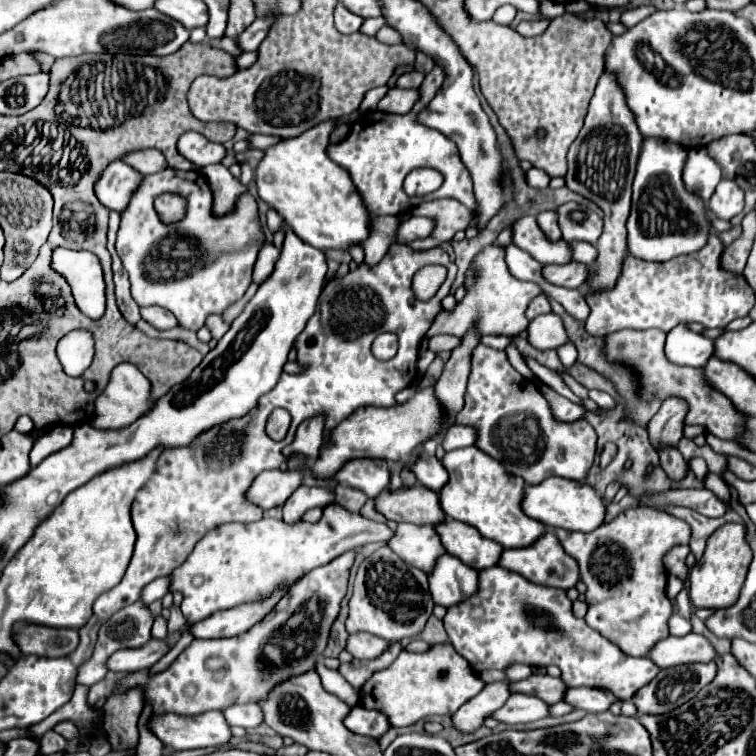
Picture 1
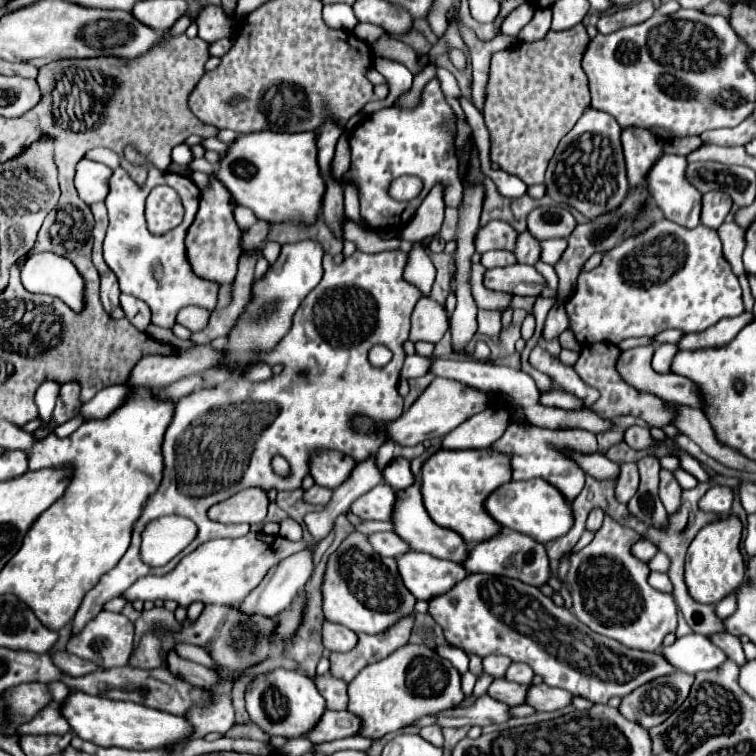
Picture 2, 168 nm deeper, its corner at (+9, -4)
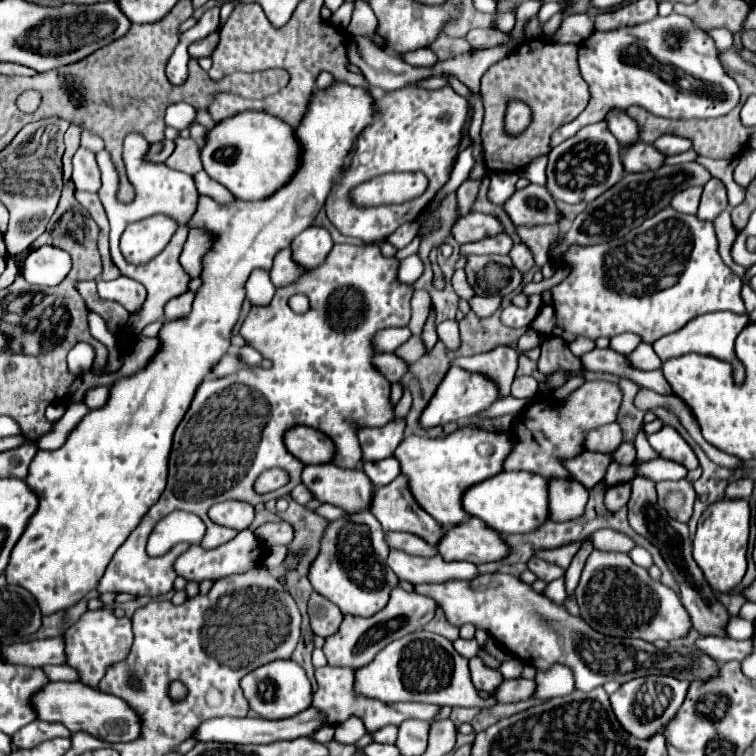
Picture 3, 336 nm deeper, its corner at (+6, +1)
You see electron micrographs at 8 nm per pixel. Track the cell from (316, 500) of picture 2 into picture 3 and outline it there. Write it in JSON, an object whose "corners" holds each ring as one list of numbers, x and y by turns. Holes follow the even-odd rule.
{"corners":[[298,485,296,489,292,489,292,499,294,501,298,501,300,505,308,505,312,499,314,499,314,495,312,495,312,491,310,489,306,489,304,485]]}

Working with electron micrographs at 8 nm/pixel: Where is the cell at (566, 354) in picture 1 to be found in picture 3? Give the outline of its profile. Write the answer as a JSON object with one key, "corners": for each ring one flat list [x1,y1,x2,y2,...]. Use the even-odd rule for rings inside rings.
{"corners":[[580,336,572,343,568,344,569,349,574,355,584,355,595,348,595,342,586,337]]}

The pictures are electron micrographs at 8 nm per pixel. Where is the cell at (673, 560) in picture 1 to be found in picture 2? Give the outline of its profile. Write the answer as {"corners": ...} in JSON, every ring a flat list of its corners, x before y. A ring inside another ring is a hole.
{"corners":[[637,540,633,544,633,556,639,558,641,562,649,562,655,554,657,554,657,548,651,542,647,542,647,540]]}

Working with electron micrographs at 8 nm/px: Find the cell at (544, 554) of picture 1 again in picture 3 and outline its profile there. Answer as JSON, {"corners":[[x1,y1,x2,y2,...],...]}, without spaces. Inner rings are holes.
{"corners":[[472,517,464,525,446,531,438,553,446,561,468,561,474,565,498,563,512,553,506,539,490,529,482,519]]}

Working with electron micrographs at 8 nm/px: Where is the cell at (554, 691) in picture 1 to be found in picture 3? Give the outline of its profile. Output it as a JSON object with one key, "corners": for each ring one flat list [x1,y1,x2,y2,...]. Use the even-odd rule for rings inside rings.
{"corners":[[478,657,470,659,470,673,472,673,474,687,478,691,486,691,486,693,494,693,502,685,502,681,504,681,500,671,486,667]]}

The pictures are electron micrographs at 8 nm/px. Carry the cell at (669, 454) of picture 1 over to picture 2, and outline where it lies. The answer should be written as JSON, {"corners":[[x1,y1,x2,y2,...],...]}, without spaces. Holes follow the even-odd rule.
{"corners":[[661,470,661,484,659,484,659,498,669,514,675,514,681,506,681,486,673,478,669,470]]}

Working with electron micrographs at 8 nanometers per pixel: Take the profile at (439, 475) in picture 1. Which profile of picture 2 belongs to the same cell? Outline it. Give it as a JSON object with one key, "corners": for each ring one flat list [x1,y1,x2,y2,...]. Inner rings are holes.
{"corners":[[393,458,381,472,381,476,385,478,385,482,393,488,393,490,403,490,407,486,413,484,413,474,409,468,409,460,405,458]]}

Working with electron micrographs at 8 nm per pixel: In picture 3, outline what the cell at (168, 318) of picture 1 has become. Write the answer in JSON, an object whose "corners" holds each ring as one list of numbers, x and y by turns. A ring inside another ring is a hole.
{"corners":[[118,277,114,281,100,281,98,283,98,293,102,299,118,301,124,305,128,313,138,313,146,301,146,289,144,285,136,283,134,279,128,277]]}

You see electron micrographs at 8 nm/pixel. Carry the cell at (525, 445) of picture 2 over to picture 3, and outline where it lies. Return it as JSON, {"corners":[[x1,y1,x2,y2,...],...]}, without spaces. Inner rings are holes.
{"corners":[[554,477,550,481,550,519,564,521,580,517,588,501,588,489,576,479]]}

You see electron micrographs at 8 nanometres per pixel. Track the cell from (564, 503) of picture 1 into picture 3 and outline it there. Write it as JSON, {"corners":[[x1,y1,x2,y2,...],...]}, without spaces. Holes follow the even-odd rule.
{"corners":[[504,471,464,493,464,509,472,517,480,517,486,525,502,535,532,533,550,519,550,499,548,481,536,473,524,471]]}

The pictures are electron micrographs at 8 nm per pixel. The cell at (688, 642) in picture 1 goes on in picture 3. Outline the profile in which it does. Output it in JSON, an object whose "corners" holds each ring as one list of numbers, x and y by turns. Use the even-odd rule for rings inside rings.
{"corners":[[698,637,694,645,698,651,702,651,704,655,712,657,718,663,742,661,752,649,750,641,734,641,734,639,722,639,722,637,718,637,718,639,716,637]]}

